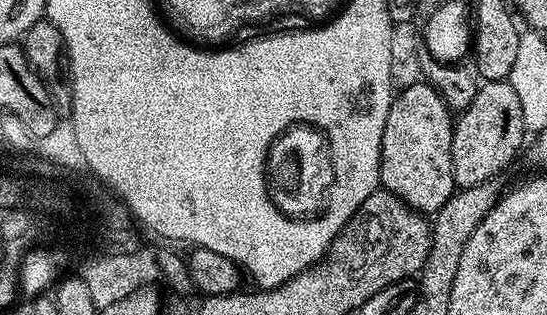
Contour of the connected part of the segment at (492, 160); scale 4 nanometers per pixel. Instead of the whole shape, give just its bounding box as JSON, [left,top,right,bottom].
[452,79,528,189]

